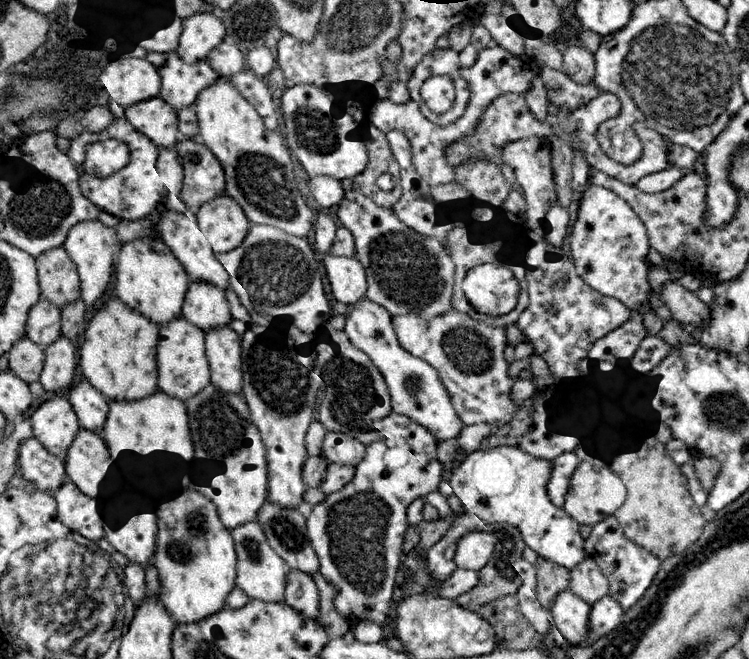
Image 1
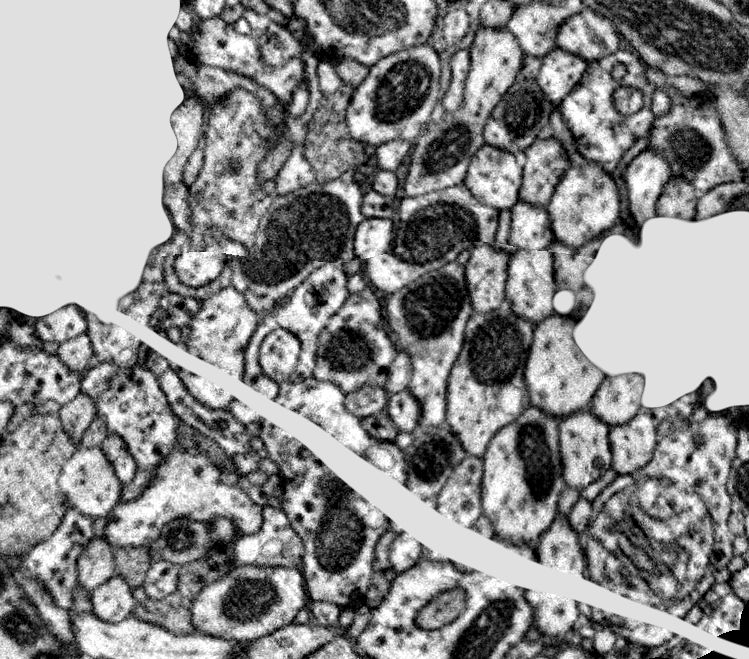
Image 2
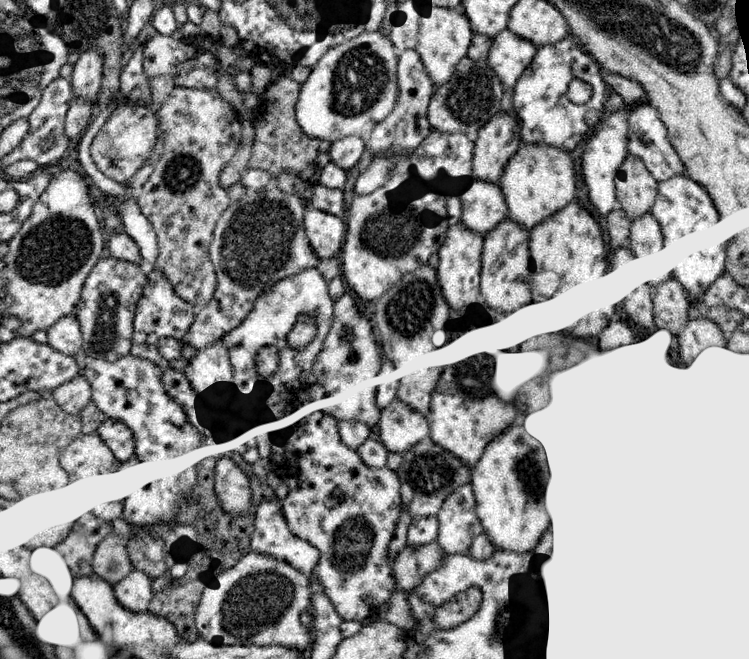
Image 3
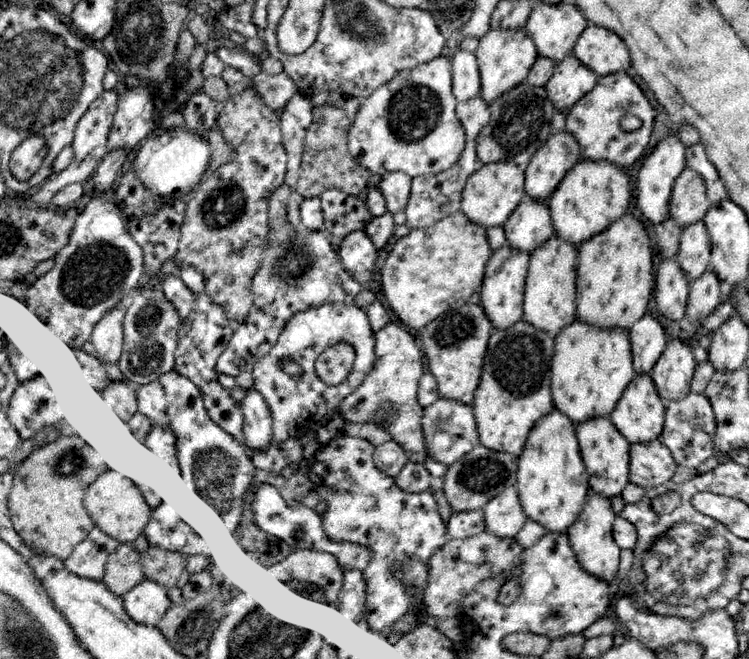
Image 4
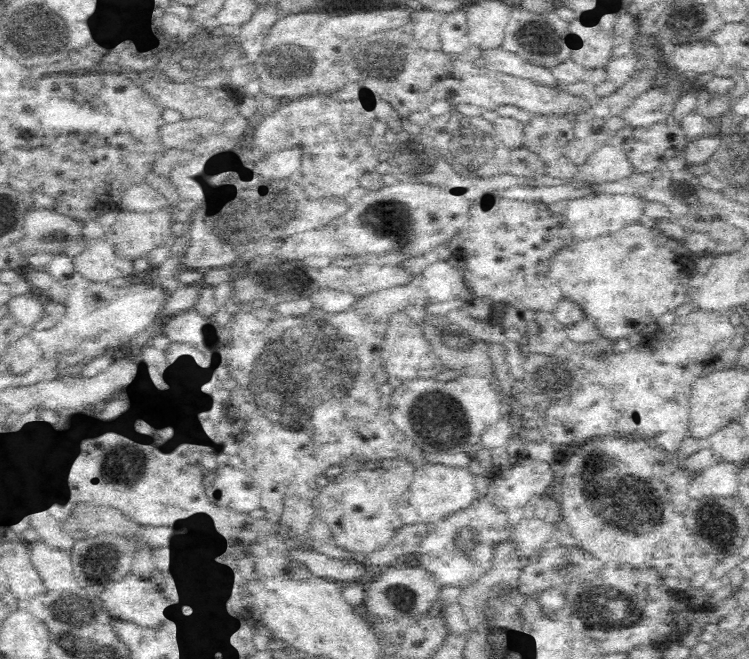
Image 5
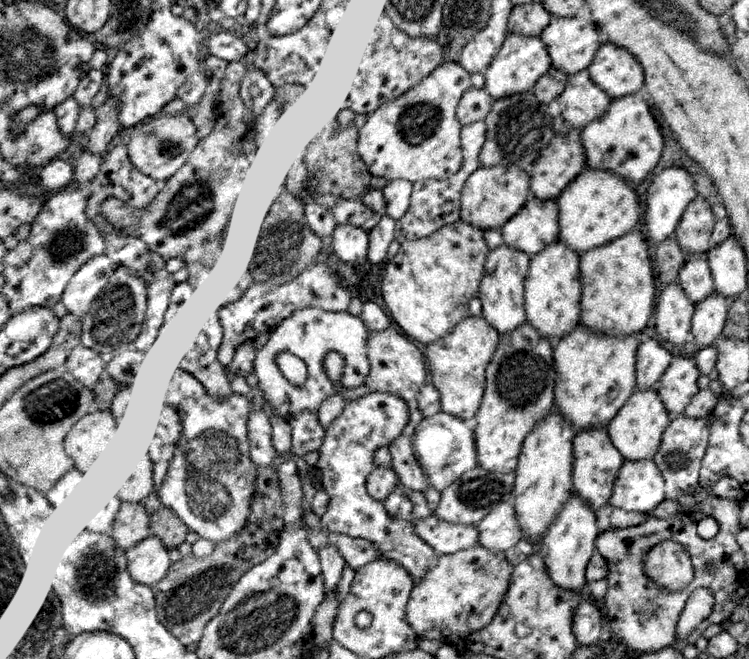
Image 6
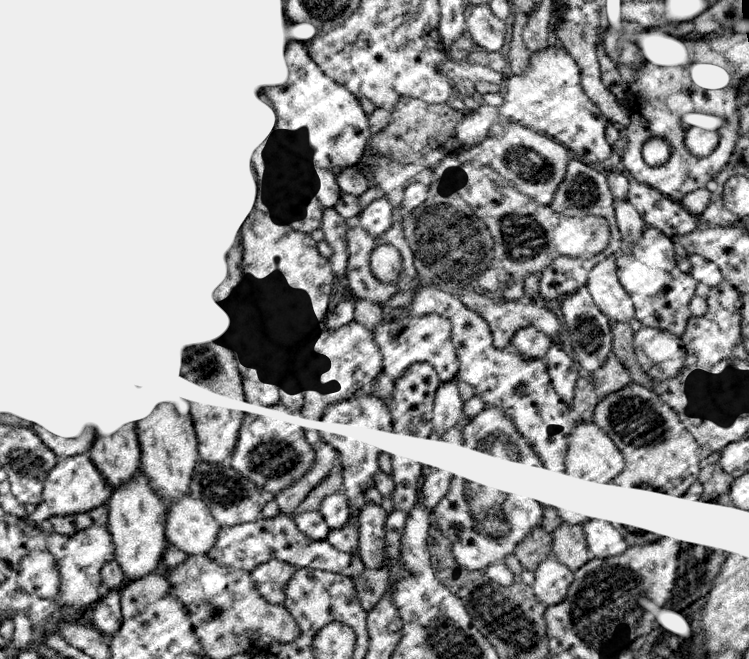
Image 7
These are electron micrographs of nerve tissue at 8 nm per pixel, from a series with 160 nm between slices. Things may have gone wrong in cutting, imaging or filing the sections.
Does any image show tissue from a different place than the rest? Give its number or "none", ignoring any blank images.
5

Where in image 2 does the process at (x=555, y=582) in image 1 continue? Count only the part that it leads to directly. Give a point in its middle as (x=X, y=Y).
(x=133, y=563)

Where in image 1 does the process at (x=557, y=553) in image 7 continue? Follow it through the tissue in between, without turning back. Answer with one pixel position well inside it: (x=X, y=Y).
(x=588, y=582)

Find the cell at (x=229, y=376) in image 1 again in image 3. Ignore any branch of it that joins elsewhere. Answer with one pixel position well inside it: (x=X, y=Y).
(x=457, y=276)

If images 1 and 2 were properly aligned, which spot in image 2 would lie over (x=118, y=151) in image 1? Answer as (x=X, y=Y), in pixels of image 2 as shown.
(x=608, y=96)

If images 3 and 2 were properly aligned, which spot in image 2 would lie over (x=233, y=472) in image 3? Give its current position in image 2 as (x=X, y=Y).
(x=232, y=471)

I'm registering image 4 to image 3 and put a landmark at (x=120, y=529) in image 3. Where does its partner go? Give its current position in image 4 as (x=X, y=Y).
(x=132, y=552)

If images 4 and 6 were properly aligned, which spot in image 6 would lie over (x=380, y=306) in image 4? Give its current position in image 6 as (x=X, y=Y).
(x=380, y=311)

